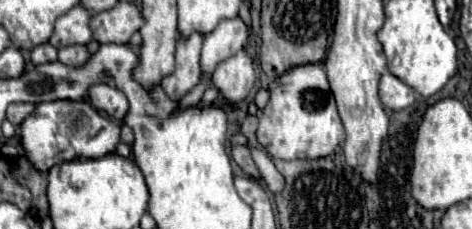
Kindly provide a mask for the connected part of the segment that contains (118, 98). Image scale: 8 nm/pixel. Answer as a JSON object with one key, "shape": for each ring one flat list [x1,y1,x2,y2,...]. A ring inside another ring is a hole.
{"shape":[[103,83,101,85,93,85,89,89,89,101,91,101,91,105,95,109,107,111,117,121,123,121,127,111,129,111,129,101,127,101,125,93,121,93,115,87,103,85]]}

